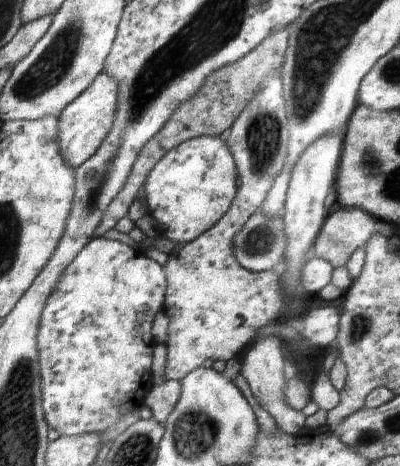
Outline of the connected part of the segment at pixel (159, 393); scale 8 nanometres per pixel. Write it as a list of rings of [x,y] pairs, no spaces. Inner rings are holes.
[[[177,380],[165,381],[162,385],[155,385],[146,399],[147,406],[154,416],[165,426],[170,416],[182,398],[184,386]]]

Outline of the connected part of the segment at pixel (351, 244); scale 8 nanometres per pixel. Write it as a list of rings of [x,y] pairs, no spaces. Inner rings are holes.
[[[336,207],[326,220],[311,256],[327,260],[334,268],[346,266],[358,248],[365,248],[372,232],[376,232],[376,220],[358,208]]]

